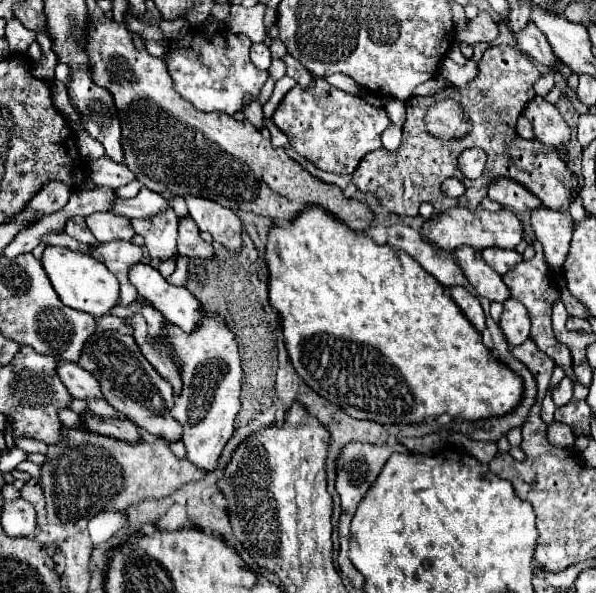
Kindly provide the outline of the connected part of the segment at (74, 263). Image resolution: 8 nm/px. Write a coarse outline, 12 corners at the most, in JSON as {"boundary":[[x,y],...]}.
{"boundary":[[50,246],[42,266],[58,298],[96,318],[118,280],[86,252]]}

